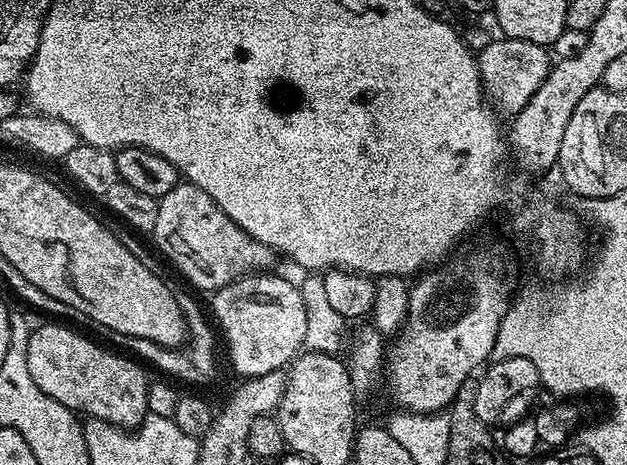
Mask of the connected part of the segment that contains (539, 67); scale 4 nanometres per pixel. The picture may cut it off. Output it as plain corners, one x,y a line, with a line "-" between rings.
494,38
490,46
486,46
476,56
476,65
485,97
491,101
497,113
505,112
505,117
511,118
520,113
530,98
534,98
534,90
538,90
538,86
542,86
548,76
550,52
543,44

